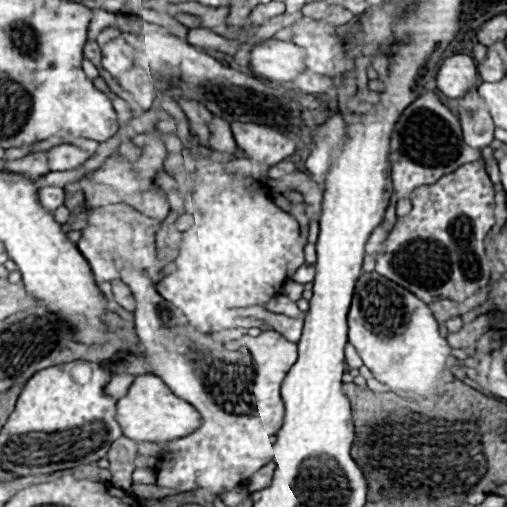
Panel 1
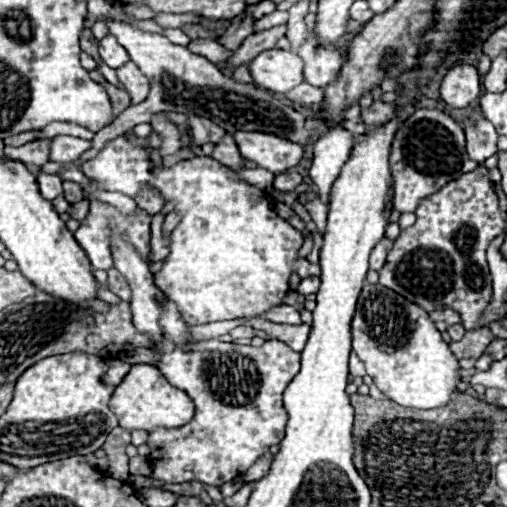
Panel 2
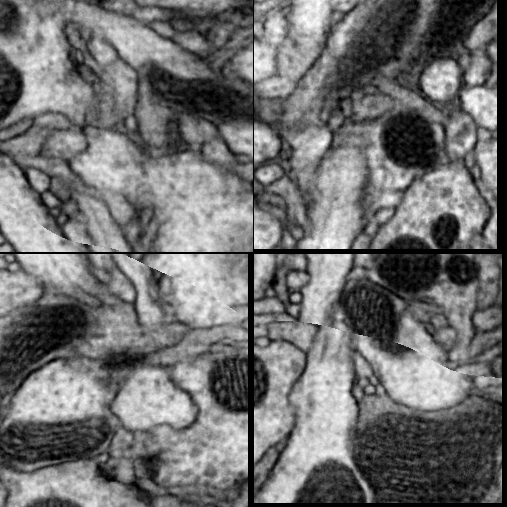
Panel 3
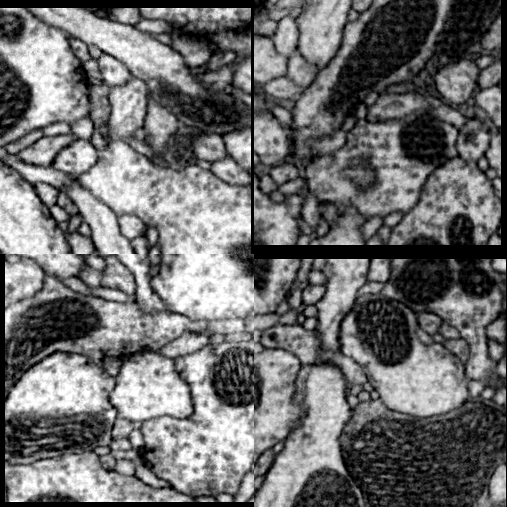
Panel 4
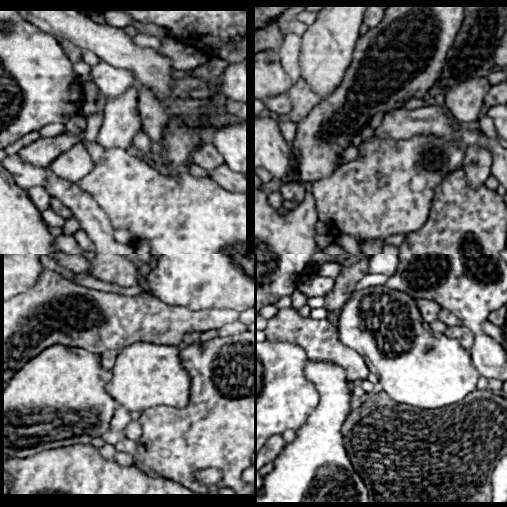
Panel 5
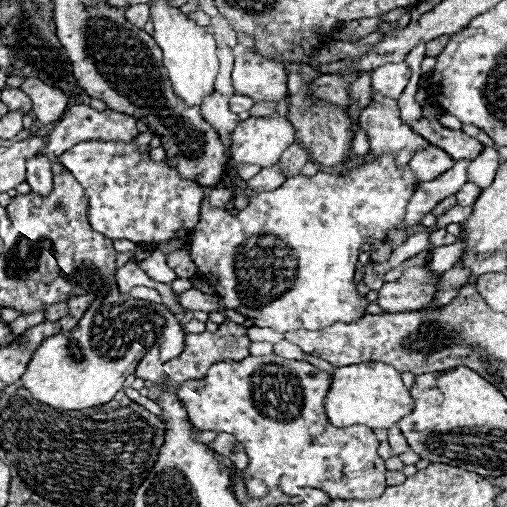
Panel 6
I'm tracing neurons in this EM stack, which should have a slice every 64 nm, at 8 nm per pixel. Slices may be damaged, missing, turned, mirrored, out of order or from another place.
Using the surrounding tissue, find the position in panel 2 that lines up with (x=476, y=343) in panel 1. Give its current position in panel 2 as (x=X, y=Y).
(x=479, y=353)

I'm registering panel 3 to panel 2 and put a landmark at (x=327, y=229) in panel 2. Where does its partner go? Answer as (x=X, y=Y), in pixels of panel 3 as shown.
(x=306, y=221)

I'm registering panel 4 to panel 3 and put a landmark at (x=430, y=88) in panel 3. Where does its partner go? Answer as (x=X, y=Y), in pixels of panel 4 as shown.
(x=444, y=87)

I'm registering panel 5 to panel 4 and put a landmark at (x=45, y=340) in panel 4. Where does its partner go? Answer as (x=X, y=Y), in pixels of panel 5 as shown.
(x=44, y=331)

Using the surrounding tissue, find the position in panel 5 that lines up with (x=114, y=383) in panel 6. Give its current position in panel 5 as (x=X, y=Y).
(x=388, y=385)

